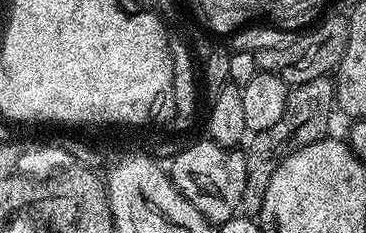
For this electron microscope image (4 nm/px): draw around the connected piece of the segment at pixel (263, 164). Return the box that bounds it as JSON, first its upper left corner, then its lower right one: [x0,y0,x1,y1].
[240,75,337,217]

